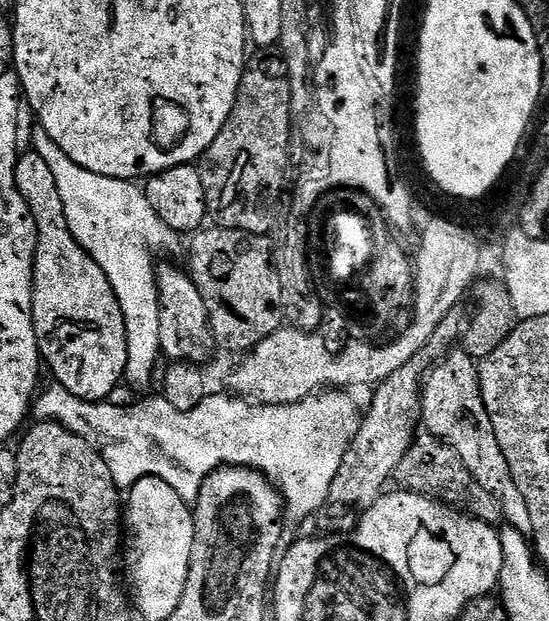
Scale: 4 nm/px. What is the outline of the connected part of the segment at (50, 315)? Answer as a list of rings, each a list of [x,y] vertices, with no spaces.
[[[34,152],[27,153],[21,153],[16,159],[16,187],[18,192],[22,192],[30,212],[34,216],[34,224],[36,225],[36,259],[32,265],[32,319],[36,329],[36,338],[40,341],[40,356],[43,365],[47,369],[48,366],[52,369],[52,374],[56,377],[53,378],[55,385],[66,388],[66,392],[70,392],[87,402],[103,402],[113,397],[112,393],[115,392],[116,385],[125,381],[127,372],[127,334],[122,308],[118,304],[118,296],[114,296],[106,272],[102,272],[102,268],[98,268],[94,259],[80,247],[78,240],[74,240],[74,236],[70,232],[70,224],[66,224],[66,208],[62,204],[62,196],[58,196],[58,183],[54,181],[54,172],[50,172],[50,164],[46,164],[46,160],[42,160],[42,156],[38,156]]]

